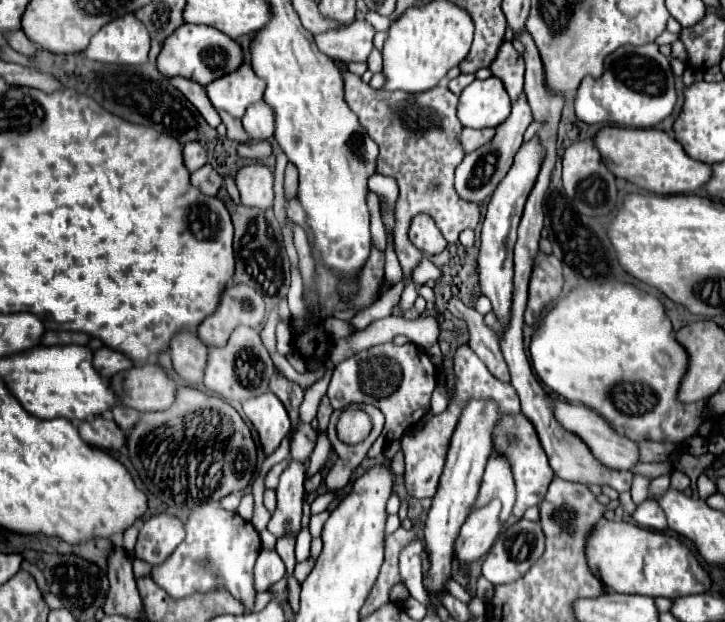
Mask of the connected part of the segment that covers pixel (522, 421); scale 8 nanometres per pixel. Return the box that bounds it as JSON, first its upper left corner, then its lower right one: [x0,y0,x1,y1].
[492,412,554,518]

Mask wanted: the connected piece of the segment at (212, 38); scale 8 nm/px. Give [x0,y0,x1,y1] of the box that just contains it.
[158,24,244,86]

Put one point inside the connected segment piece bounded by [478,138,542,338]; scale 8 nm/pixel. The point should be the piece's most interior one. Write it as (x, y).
(495, 263)

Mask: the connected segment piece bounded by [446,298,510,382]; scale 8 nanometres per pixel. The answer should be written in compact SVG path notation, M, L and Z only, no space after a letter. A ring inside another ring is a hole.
M450 298L446 302L446 308L456 316L462 318L468 328L468 346L474 350L474 354L486 364L490 374L502 382L510 382L510 370L506 368L506 360L500 350L498 336L492 328L484 326L482 314L478 314L474 308L464 306L458 298Z

